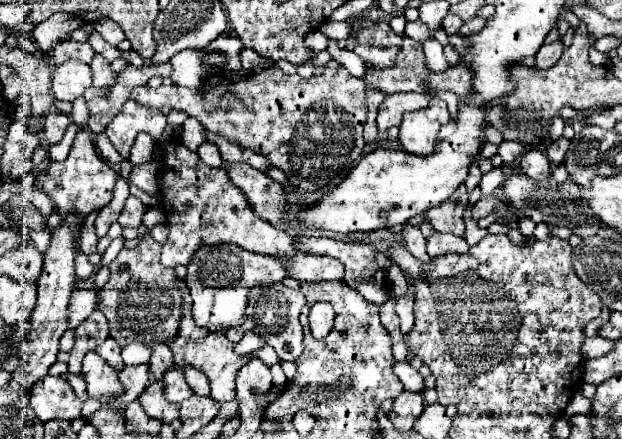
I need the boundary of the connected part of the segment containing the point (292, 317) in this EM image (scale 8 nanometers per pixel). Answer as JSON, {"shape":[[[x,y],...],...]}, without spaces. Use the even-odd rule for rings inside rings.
{"shape":[[[276,282],[274,286],[256,286],[250,290],[250,302],[246,308],[246,322],[226,330],[226,336],[230,340],[240,340],[246,330],[256,330],[264,342],[272,342],[272,348],[276,350],[278,358],[294,362],[302,354],[302,326],[300,326],[300,310],[306,304],[306,298],[300,290],[290,290],[282,282]]]}

